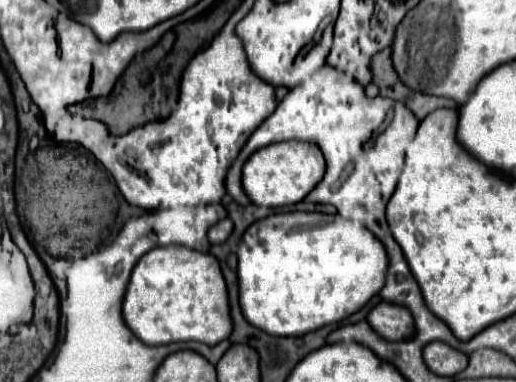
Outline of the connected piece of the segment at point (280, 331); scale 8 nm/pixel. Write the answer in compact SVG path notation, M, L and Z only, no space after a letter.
M277 213L255 221L237 247L237 283L243 317L269 335L305 335L337 323L359 311L385 283L387 255L377 237L363 225L347 223L341 215Z

